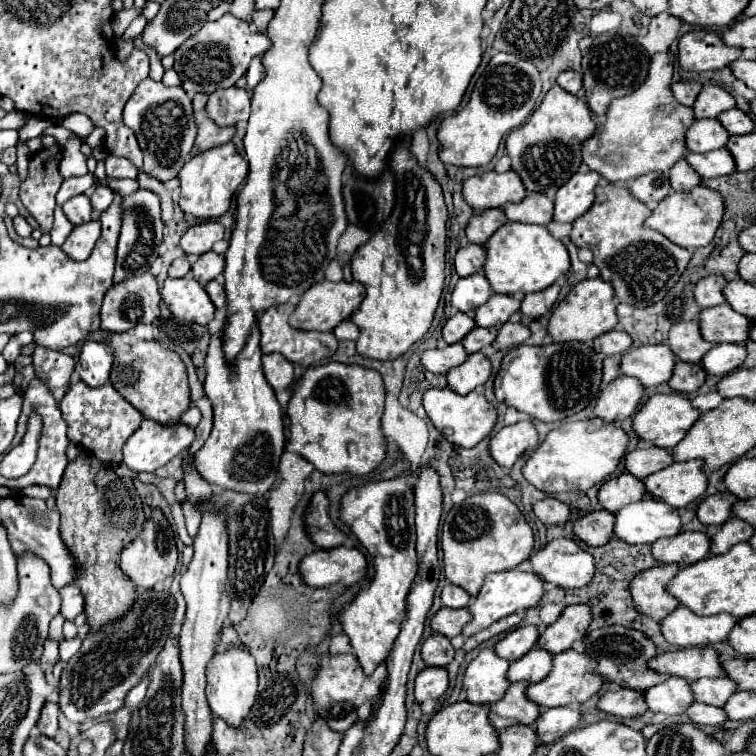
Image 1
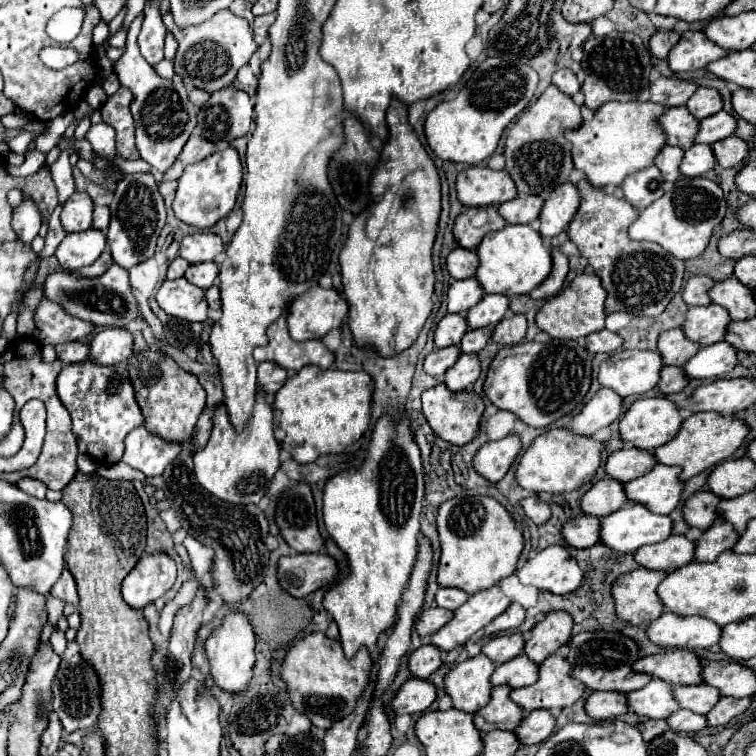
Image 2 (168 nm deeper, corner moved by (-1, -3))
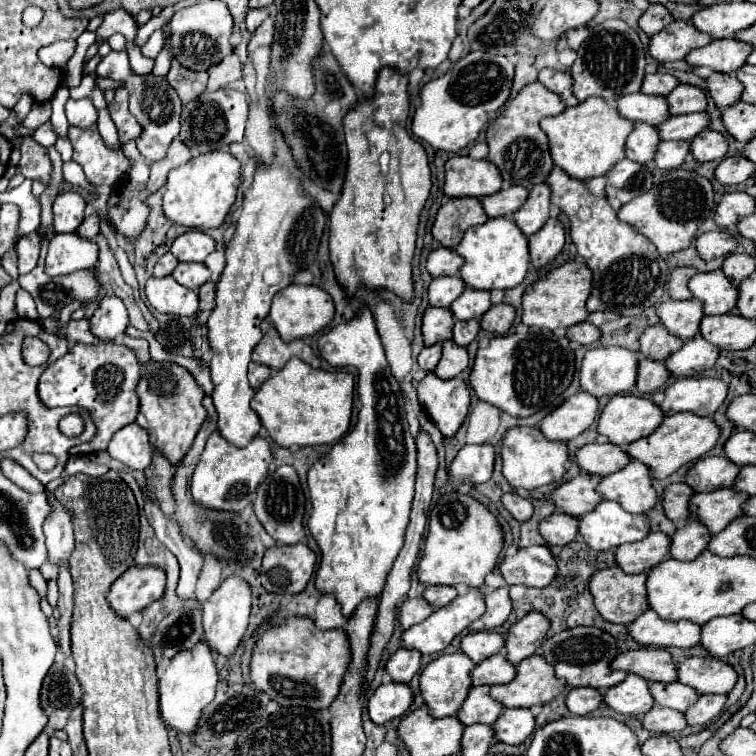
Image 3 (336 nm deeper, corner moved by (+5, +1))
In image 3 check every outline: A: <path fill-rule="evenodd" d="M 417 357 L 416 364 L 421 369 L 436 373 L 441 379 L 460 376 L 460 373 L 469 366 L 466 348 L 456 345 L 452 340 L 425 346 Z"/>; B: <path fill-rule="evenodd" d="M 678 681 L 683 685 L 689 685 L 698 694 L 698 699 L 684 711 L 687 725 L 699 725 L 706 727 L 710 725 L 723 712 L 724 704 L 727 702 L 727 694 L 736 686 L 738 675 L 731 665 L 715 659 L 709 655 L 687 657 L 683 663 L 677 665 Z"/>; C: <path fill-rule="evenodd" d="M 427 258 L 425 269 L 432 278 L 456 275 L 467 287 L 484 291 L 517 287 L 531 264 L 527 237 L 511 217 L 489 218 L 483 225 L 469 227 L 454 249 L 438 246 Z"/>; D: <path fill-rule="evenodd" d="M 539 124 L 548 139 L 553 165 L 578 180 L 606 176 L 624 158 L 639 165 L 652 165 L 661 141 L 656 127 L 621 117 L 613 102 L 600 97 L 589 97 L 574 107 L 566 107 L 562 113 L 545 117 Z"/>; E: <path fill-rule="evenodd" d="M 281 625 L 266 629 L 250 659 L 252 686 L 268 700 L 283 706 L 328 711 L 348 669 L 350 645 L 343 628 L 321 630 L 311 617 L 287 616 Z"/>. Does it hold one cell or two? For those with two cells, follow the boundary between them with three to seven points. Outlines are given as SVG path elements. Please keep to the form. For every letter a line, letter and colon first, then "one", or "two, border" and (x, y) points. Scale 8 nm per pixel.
A: two, border (441, 344), (441, 356), (433, 371)
B: two, border (726, 695), (722, 693), (704, 693), (698, 696)
C: two, border (454, 249), (462, 260), (458, 271), (459, 275)
D: two, border (634, 122), (633, 128), (625, 139), (624, 153), (626, 157)
E: one

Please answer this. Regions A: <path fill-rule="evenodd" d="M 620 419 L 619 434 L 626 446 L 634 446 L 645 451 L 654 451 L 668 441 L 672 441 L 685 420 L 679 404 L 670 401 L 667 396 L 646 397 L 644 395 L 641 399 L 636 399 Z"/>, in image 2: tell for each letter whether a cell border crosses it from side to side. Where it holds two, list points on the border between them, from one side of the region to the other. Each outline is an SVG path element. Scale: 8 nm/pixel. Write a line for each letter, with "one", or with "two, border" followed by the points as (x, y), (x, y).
A: one

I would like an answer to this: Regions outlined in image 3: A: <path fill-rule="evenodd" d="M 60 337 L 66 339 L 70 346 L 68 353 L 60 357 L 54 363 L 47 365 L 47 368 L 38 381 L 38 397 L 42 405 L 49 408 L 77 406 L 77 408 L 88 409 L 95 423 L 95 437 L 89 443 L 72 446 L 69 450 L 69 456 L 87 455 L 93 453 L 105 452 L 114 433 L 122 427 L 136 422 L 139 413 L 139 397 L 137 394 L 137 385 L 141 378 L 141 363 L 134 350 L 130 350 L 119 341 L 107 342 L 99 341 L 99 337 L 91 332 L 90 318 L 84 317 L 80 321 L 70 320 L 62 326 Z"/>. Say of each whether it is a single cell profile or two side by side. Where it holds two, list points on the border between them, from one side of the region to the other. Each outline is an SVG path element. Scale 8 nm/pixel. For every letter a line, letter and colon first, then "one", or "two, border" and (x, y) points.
A: two, border (98, 341), (92, 343), (79, 342), (70, 345)

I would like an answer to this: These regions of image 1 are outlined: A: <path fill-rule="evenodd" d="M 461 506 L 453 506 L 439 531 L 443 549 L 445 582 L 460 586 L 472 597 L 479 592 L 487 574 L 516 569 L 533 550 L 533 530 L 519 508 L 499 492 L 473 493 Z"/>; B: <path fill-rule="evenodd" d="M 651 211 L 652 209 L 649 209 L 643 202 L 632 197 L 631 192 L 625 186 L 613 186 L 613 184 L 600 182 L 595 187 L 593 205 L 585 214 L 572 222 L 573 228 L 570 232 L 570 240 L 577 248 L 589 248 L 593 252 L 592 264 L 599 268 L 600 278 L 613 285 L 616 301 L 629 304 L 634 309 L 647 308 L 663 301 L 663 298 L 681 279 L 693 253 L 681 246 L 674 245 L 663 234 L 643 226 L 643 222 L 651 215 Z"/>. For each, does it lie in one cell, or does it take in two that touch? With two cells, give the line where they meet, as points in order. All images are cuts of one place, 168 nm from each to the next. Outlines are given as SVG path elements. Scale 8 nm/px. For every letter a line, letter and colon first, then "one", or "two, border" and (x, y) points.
A: one
B: one

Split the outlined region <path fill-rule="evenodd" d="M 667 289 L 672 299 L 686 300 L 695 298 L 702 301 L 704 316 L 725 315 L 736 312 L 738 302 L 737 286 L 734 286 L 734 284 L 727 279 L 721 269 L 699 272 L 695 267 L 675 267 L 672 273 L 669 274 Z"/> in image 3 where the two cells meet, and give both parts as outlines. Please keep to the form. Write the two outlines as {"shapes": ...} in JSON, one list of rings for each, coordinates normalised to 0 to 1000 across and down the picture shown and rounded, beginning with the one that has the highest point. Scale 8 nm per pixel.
{"shapes":[[[[893,353],[885,362],[882,374],[884,389],[893,397],[907,397],[917,394],[915,386],[910,380],[910,372],[925,358],[919,353]]],[[[946,358],[923,360],[910,372],[917,394],[930,401],[931,418],[974,413],[976,382],[960,364]]]]}

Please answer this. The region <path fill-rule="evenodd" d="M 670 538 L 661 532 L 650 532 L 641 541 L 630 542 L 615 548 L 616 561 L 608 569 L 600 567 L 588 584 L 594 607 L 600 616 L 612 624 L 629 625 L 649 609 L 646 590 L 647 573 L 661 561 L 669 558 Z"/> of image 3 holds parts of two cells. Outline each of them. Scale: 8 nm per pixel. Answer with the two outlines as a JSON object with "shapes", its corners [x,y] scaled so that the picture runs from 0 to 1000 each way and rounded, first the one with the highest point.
{"shapes":[[[[860,704],[848,716],[820,721],[811,729],[815,731],[811,746],[829,759],[856,759],[885,738],[886,712],[874,704]]],[[[807,746],[804,753],[794,750],[778,772],[780,786],[784,790],[786,803],[794,815],[810,825],[832,827],[852,808],[858,806],[854,780],[854,758],[829,759],[820,750]]]]}

